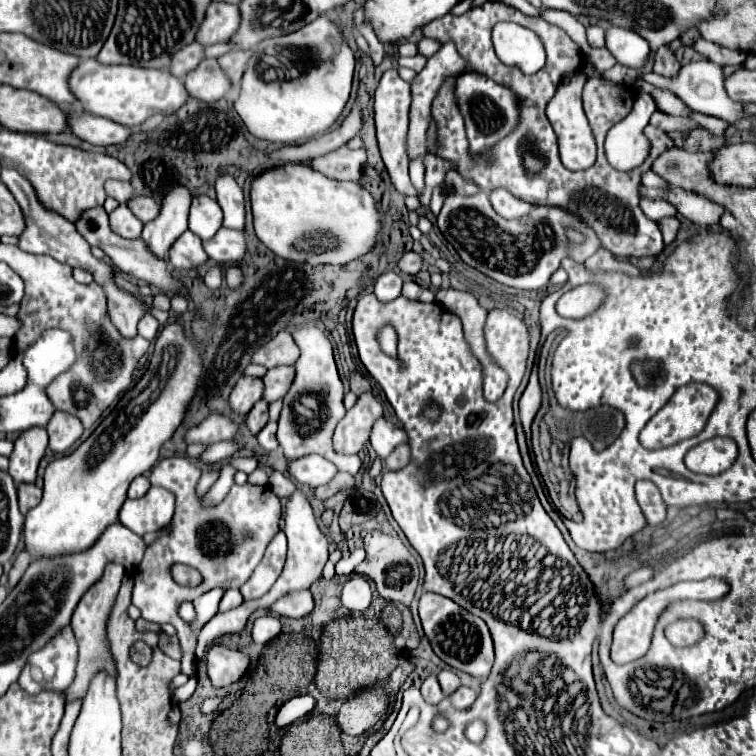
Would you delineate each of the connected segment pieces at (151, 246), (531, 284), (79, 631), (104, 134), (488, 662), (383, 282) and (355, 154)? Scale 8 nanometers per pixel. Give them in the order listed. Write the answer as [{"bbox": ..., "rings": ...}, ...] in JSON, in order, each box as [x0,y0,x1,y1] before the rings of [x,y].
[{"bbox":[141,187,191,261],"rings":[[[173,187],[161,203],[161,213],[157,219],[143,227],[141,239],[147,243],[147,249],[167,261],[171,245],[187,231],[187,217],[189,217],[191,195],[185,187]]]},{"bbox":[437,191,599,289],"rings":[[[449,191],[443,203],[443,209],[437,217],[437,227],[443,237],[455,247],[459,257],[485,273],[487,277],[515,289],[541,289],[549,283],[549,277],[559,269],[563,255],[571,255],[577,263],[585,263],[597,249],[599,239],[591,227],[587,227],[587,241],[575,249],[569,249],[563,243],[563,225],[573,225],[577,229],[579,221],[573,221],[573,213],[563,207],[537,205],[523,219],[507,221],[495,213],[487,193],[477,195],[461,195],[457,191]]]},{"bbox":[65,563,125,701],"rings":[[[107,563],[105,571],[103,571],[103,577],[87,589],[87,593],[81,597],[81,601],[79,601],[77,607],[75,607],[71,625],[73,625],[73,631],[75,631],[77,641],[79,641],[79,663],[77,663],[77,677],[75,677],[75,681],[71,683],[71,687],[65,691],[67,701],[71,701],[71,699],[75,699],[75,697],[81,697],[81,699],[83,699],[83,695],[85,695],[85,691],[87,691],[87,685],[89,685],[89,681],[93,679],[95,673],[99,673],[99,671],[117,673],[117,669],[115,669],[115,659],[113,659],[111,651],[107,651],[105,623],[107,623],[109,611],[111,611],[111,607],[113,607],[113,601],[115,601],[115,597],[117,597],[117,591],[119,591],[119,585],[121,585],[123,575],[125,575],[123,565],[119,565],[119,563]]]},{"bbox":[69,109,131,145],"rings":[[[79,109],[69,111],[69,129],[91,145],[121,145],[131,137],[129,127],[123,127],[105,117],[89,115]]]},{"bbox":[419,593,495,679],"rings":[[[437,593],[421,595],[419,617],[423,623],[423,631],[431,641],[431,647],[437,653],[437,657],[441,657],[453,669],[465,671],[477,679],[487,679],[487,673],[491,673],[495,655],[493,655],[493,641],[483,619],[475,617],[455,601]]]},{"bbox":[375,271,403,303],"rings":[[[393,271],[383,273],[375,281],[375,295],[377,295],[377,299],[381,303],[393,301],[393,299],[397,299],[401,295],[401,285],[403,285],[403,281],[401,281],[401,277],[397,273],[393,273]]]},{"bbox":[309,147,367,181],"rings":[[[339,147],[327,155],[315,157],[309,165],[329,179],[361,181],[361,167],[365,163],[367,163],[367,151],[365,149],[353,151],[349,147]]]}]

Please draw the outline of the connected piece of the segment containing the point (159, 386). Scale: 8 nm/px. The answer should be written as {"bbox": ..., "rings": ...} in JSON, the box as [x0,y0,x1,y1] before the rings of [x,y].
{"bbox":[23,323,201,561],"rings":[[[179,323],[167,325],[155,341],[155,351],[149,369],[141,377],[141,381],[121,397],[121,401],[115,405],[109,417],[101,421],[101,425],[91,433],[87,441],[83,441],[71,455],[55,459],[47,465],[43,499],[25,515],[23,527],[23,549],[31,555],[33,561],[83,553],[89,547],[93,547],[93,543],[101,537],[105,527],[117,521],[117,513],[123,501],[127,499],[129,483],[155,465],[161,445],[181,425],[185,409],[191,397],[195,395],[197,381],[201,377],[199,361],[199,347],[193,341],[187,341],[183,327]]]}

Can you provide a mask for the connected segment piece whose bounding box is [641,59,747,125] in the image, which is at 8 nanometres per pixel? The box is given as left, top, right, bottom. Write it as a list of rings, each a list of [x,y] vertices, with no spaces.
[[[699,59],[699,61],[693,61],[685,67],[681,67],[679,75],[675,79],[665,79],[657,73],[647,73],[641,77],[643,81],[647,83],[653,83],[657,87],[663,87],[663,89],[669,89],[673,91],[675,95],[679,95],[683,99],[683,103],[687,103],[687,107],[691,107],[693,111],[697,113],[703,113],[703,115],[711,115],[711,117],[719,117],[719,119],[725,119],[729,125],[735,125],[737,121],[745,119],[747,113],[745,113],[745,105],[731,99],[723,87],[723,67],[709,61],[709,59]]]

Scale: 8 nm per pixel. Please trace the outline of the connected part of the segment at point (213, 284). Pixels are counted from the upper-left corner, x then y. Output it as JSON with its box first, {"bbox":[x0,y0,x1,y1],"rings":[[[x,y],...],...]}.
{"bbox":[203,265,223,289],"rings":[[[223,265],[211,267],[211,269],[205,273],[203,281],[205,281],[205,285],[207,285],[209,289],[219,289],[221,283],[223,283]]]}

